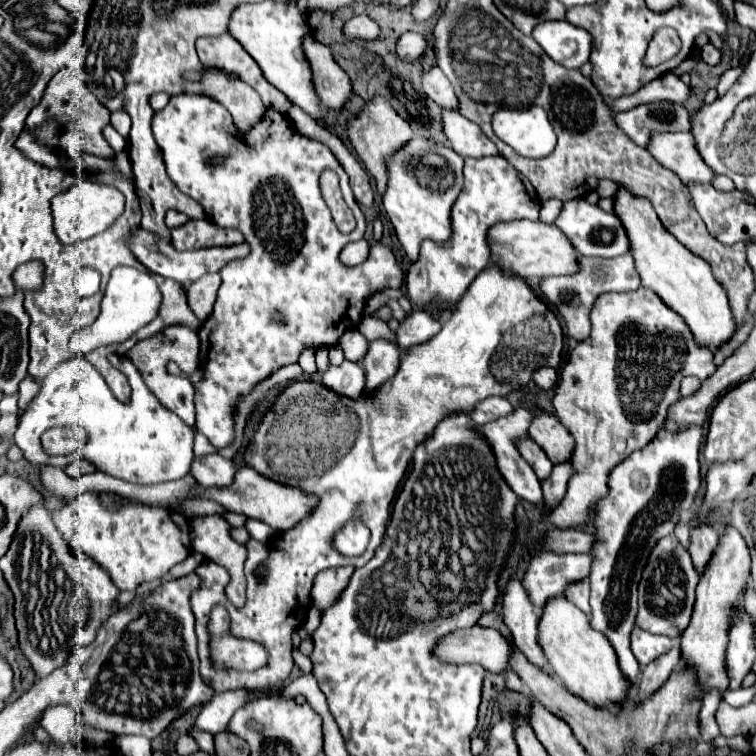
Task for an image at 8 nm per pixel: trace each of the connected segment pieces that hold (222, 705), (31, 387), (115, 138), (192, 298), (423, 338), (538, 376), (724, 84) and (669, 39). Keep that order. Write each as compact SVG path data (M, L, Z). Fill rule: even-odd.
M230 690L216 694L208 704L202 706L194 726L198 730L208 730L212 734L218 734L226 730L232 714L246 706L250 702L250 692L248 690Z
M28 376L28 378L20 384L20 396L18 396L18 406L20 406L20 410L24 410L36 394L38 394L38 384Z
M106 126L104 128L104 138L108 140L108 144L116 150L116 154L120 154L122 150L124 150L124 146L126 146L126 142L124 142L124 138L112 128L112 126Z
M208 274L202 276L192 284L192 292L188 292L188 304L194 316L200 320L206 320L214 302L216 302L216 292L220 286L220 274Z
M414 310L412 314L406 316L406 320L400 324L396 336L398 336L398 346L400 348L410 348L422 342L428 342L434 334L440 332L440 322L434 322L428 314L422 310Z
M540 368L534 372L534 384L540 390L552 390L558 382L558 374L554 368Z
M736 66L736 68L726 70L726 72L720 76L720 82L718 82L718 86L716 86L718 96L726 94L726 90L730 90L730 86L740 78L740 74L742 74L742 66Z
M664 26L664 28L656 30L654 38L650 40L644 62L646 62L646 66L658 66L658 64L666 62L668 58L672 58L676 52L678 52L678 34L674 28Z

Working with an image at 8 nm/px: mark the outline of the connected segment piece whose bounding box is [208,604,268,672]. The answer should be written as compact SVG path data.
M214 606L210 616L210 634L212 634L212 658L222 668L234 668L239 671L254 671L262 668L268 660L264 646L252 640L242 640L228 634L228 614L224 606Z

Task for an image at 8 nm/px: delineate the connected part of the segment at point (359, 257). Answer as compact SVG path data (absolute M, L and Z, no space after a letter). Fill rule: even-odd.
M358 240L358 242L350 242L350 244L346 244L342 248L340 262L346 266L355 266L360 262L364 262L366 256L368 256L368 242L366 240Z

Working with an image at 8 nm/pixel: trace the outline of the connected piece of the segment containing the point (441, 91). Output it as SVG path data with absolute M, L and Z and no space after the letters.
M434 66L428 72L424 72L422 86L424 86L426 96L430 100L434 100L440 108L444 108L444 110L458 110L456 92L454 92L450 80L444 76L444 72L438 66Z

